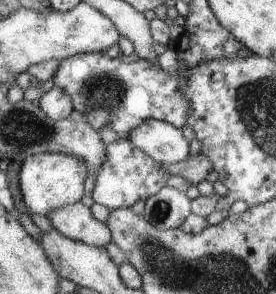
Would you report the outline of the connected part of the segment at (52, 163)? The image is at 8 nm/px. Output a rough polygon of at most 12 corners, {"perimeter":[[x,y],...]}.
{"perimeter":[[42,153],[24,159],[20,190],[31,214],[84,197],[80,157]]}

